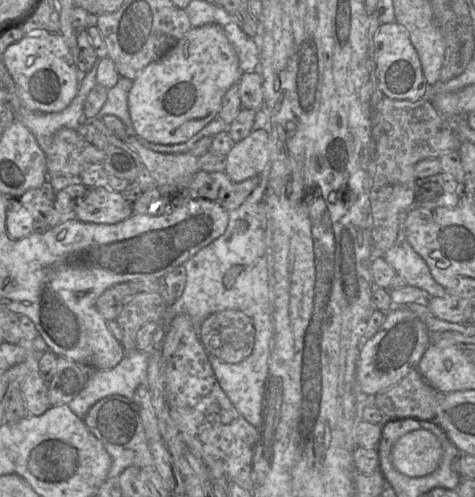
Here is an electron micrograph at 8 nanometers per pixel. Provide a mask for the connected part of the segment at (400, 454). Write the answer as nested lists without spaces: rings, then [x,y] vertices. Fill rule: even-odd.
[[[420,429],[402,436],[392,449],[392,464],[409,477],[421,477],[437,469],[442,460],[442,447],[432,432]]]

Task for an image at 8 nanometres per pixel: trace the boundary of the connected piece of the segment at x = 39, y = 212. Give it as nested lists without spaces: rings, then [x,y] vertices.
[[[49,182],[41,187],[26,191],[18,199],[35,220],[45,221],[49,227],[61,223],[62,214],[55,208],[56,193]]]

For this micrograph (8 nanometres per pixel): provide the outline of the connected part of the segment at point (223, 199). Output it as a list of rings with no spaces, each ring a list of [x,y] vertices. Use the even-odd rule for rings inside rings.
[[[198,171],[179,193],[187,200],[214,201],[231,212],[244,203],[259,183],[257,176],[236,183],[225,172]]]

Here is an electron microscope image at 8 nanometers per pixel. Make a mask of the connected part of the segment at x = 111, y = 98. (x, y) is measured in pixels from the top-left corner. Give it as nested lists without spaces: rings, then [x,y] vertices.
[[[120,77],[117,84],[108,89],[107,100],[101,108],[98,118],[105,115],[116,116],[124,123],[128,136],[137,136],[128,109],[128,95],[132,85],[133,80]]]

